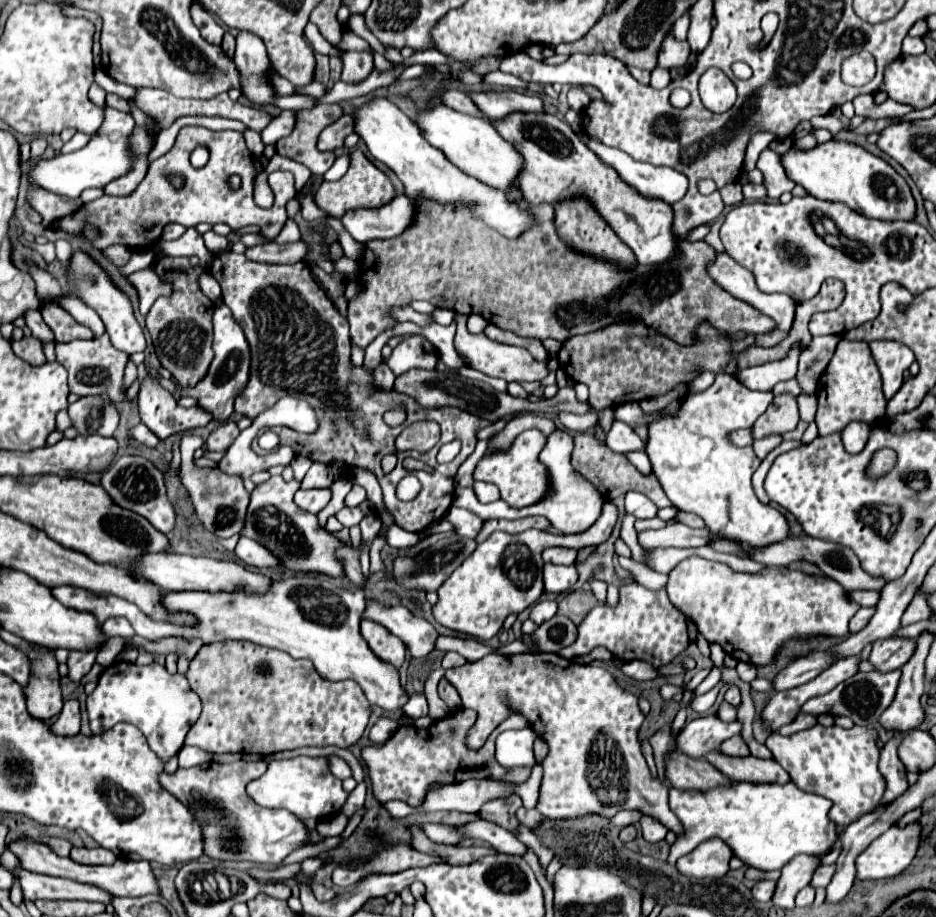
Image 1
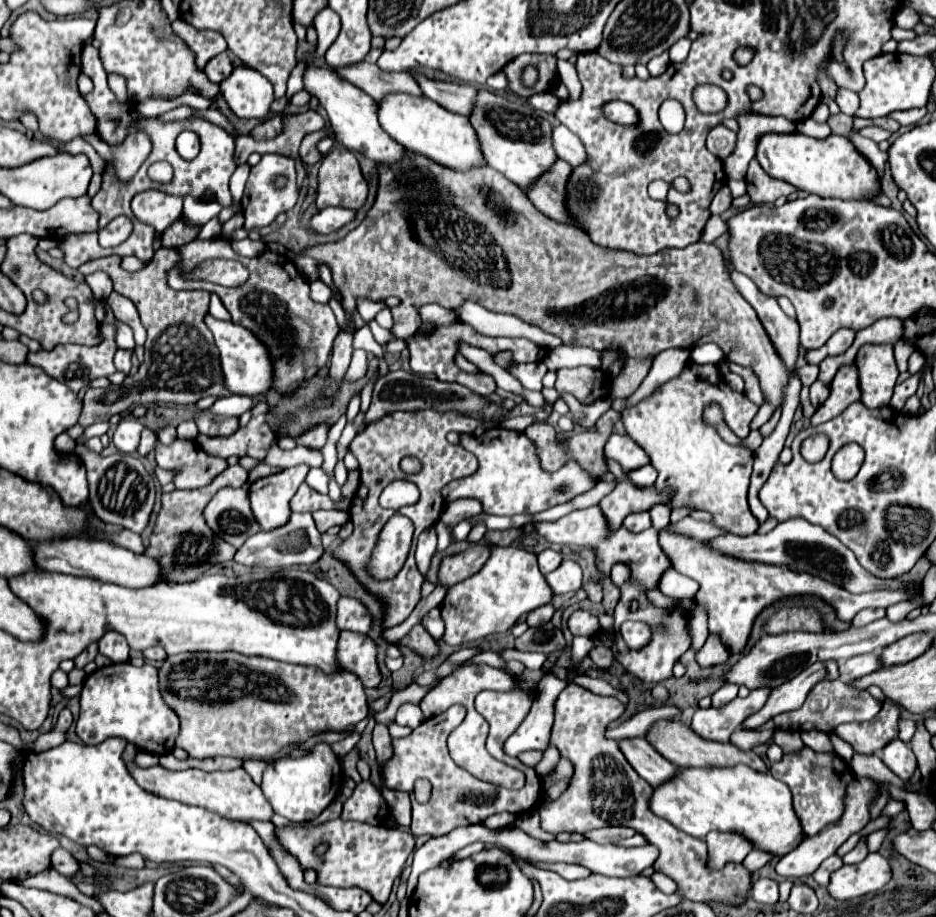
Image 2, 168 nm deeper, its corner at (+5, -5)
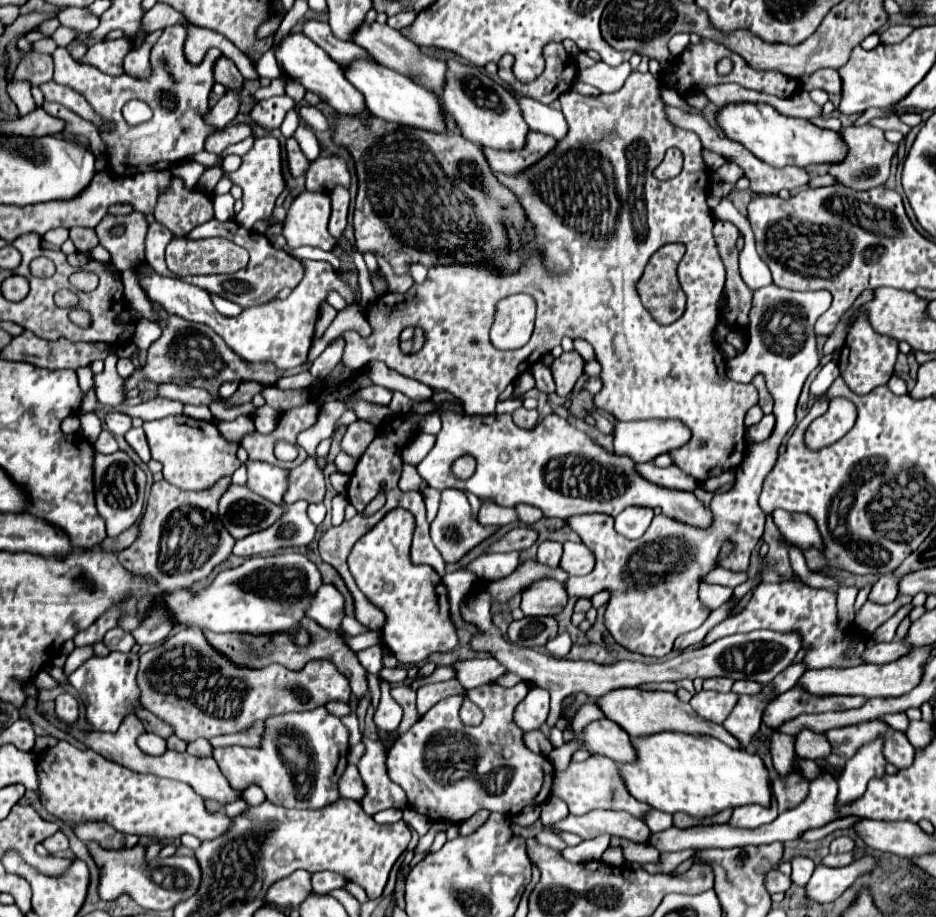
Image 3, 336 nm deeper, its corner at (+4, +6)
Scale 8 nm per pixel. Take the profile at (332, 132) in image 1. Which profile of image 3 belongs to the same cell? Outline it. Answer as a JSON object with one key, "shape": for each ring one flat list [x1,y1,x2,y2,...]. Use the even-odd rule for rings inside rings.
{"shape":[[288,138,286,142,286,150,288,150,288,166,290,166,290,172,292,176,300,176,306,172,310,160,304,156,304,152,300,150,298,142,294,138]]}

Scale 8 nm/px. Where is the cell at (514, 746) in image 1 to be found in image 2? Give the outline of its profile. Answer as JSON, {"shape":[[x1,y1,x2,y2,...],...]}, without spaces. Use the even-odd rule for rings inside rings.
{"shape":[[545,675,539,681,537,695,527,717,521,721,519,729,505,741,505,751,511,757,517,757,523,751,545,751,549,745,551,725,553,725,553,705,559,691,565,687,565,681,559,681,553,675]]}

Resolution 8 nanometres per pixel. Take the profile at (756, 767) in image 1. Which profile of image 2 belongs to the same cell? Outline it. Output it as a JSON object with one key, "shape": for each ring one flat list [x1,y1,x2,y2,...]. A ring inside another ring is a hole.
{"shape":[[665,719,655,721,653,727,647,731,645,739,653,745,653,749,657,749,667,761,671,761,675,765,693,765,693,767,699,767,699,765,705,765,705,767,707,765,709,767,715,765,717,767,719,765,719,767,733,767,733,765,743,763,743,765,747,765,747,767,751,767,755,771,767,771,765,763,753,751,737,749,731,743,717,743,717,741,701,739,689,725,681,723,679,719,677,721,673,721,673,719,669,719,669,721,665,721]]}

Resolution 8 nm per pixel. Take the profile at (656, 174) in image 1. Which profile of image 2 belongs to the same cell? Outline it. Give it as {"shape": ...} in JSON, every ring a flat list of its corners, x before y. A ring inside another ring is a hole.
{"shape":[[555,125,555,127,553,127,553,133,551,133,551,139,553,139,555,155,557,155,559,159,567,159,567,163,569,163,571,167,583,163,583,159,585,159,585,155,583,155,583,145,579,143,579,137,573,135,567,127]]}

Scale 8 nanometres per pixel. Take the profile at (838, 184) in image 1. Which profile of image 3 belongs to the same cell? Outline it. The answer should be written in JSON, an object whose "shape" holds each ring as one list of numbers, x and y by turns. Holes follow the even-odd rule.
{"shape":[[730,104,724,106,718,114,718,124,726,132,730,140,740,142,744,148,748,148,756,158,762,162,782,168,782,166,820,166,820,164,838,164,844,162,848,156,848,146,844,144,842,136,834,130,820,128,812,124,810,120,802,118,788,118,776,112,768,104]]}

